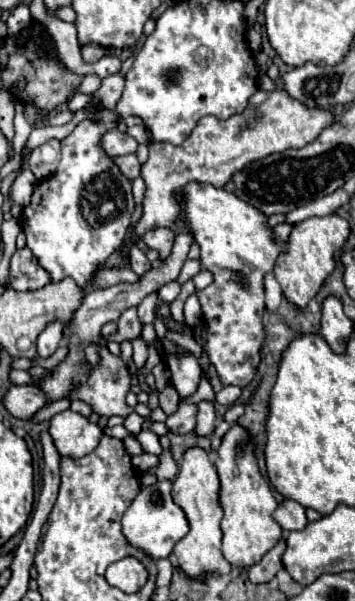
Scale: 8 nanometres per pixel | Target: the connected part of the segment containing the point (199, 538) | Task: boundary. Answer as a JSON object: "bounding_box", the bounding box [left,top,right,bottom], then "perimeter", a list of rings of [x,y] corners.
{"bounding_box":[172,447,232,581],"perimeter":[[[192,447],[184,453],[180,463],[180,475],[174,479],[172,497],[182,507],[190,523],[188,535],[182,537],[174,547],[174,555],[180,561],[180,569],[186,573],[186,577],[196,581],[230,575],[232,565],[224,559],[220,551],[220,519],[222,519],[220,481],[206,451],[202,451],[200,447]]]}

